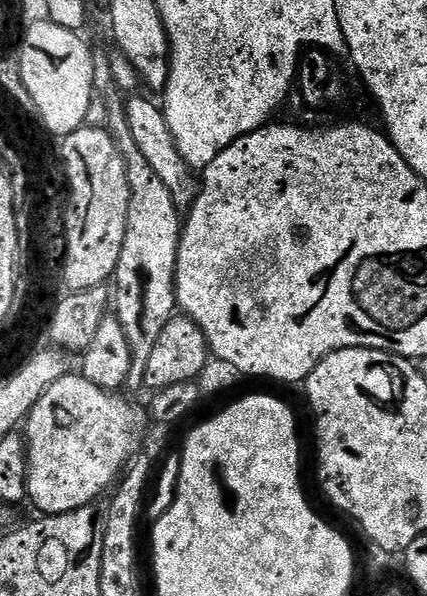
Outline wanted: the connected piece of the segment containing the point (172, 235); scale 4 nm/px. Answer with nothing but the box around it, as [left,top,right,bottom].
[92,46,182,390]

